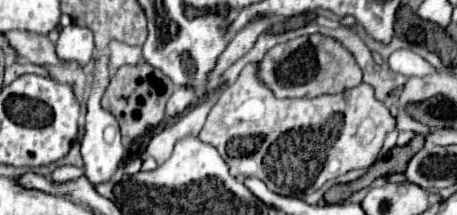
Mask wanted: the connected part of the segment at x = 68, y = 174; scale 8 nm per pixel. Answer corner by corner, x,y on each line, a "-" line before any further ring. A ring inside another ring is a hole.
63,165
63,167
57,167
53,173
51,173
51,179
57,181
57,183
69,183
69,181
75,181
83,175
83,169
79,167
73,167
73,165

